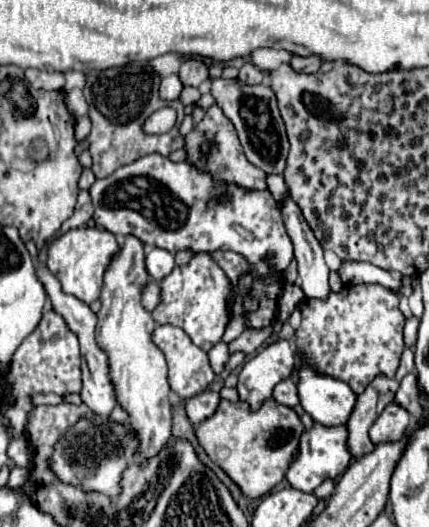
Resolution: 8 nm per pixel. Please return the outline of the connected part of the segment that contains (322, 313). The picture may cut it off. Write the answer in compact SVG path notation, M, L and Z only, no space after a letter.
M344 285L342 291L330 295L326 299L306 299L300 305L302 311L302 323L294 333L294 343L296 343L296 367L294 371L300 369L300 357L306 357L308 363L322 375L340 379L350 385L350 389L360 395L368 383L376 375L386 375L394 377L400 355L404 351L404 341L402 341L402 329L404 329L404 315L398 309L398 293L382 287L382 285Z

